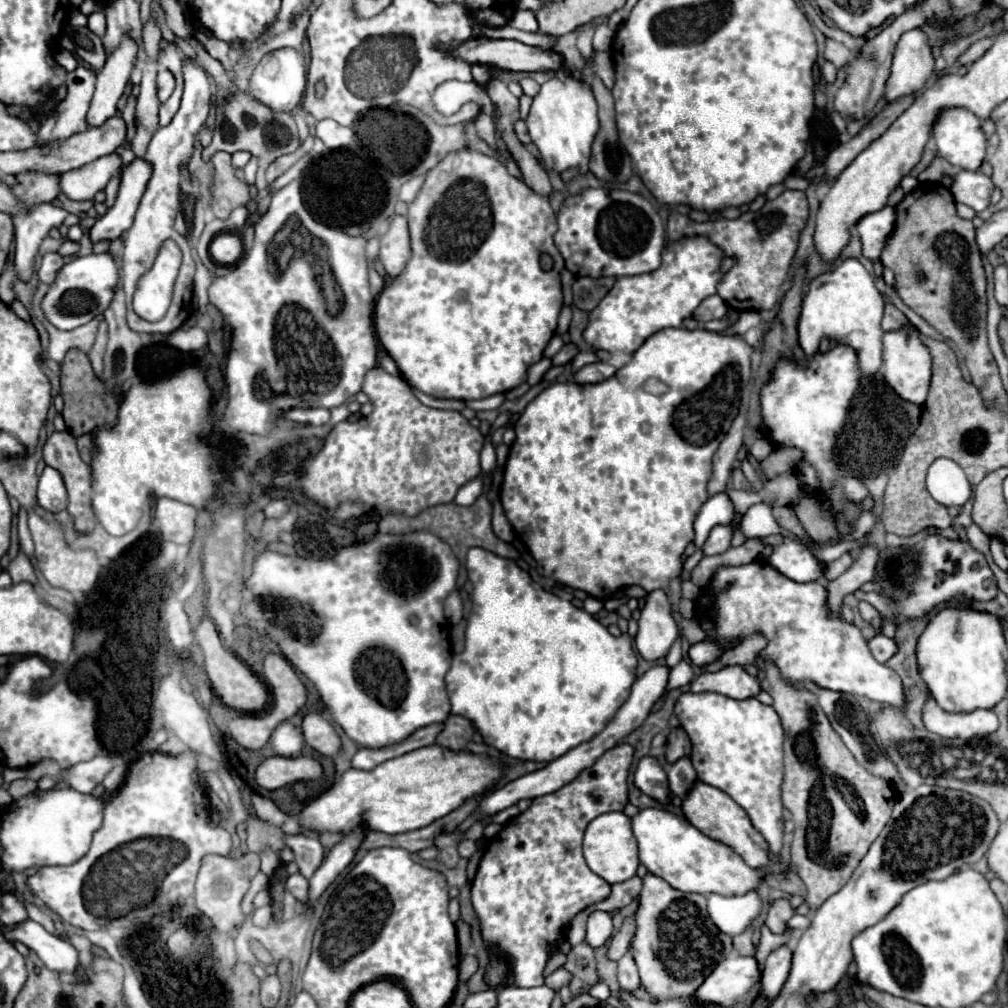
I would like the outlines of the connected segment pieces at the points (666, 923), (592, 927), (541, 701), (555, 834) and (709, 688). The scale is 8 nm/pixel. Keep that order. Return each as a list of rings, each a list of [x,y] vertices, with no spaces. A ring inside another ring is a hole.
[[[647,872],[637,910],[637,934],[633,938],[633,958],[641,984],[651,998],[689,998],[705,982],[709,972],[729,956],[731,936],[723,934],[707,914],[703,894],[685,894],[671,888],[659,876]]]
[[[593,912],[593,914],[589,914],[585,942],[591,948],[603,946],[611,938],[611,934],[613,934],[613,924],[611,924],[611,916],[607,912]]]
[[[471,548],[467,552],[467,572],[473,584],[473,606],[467,618],[465,650],[453,656],[451,670],[445,676],[451,714],[471,718],[487,746],[517,760],[553,762],[599,734],[627,700],[629,688],[637,678],[631,636],[609,634],[589,612],[543,590],[513,560],[485,548]],[[497,688],[505,688],[503,694]]]
[[[629,744],[613,746],[609,752],[605,752],[605,756],[601,756],[601,760],[597,760],[597,764],[593,764],[593,768],[585,768],[585,772],[579,772],[577,780],[571,780],[569,784],[565,784],[565,788],[533,798],[531,806],[509,820],[485,850],[471,884],[471,904],[481,926],[485,946],[491,952],[505,956],[511,964],[509,978],[513,986],[541,986],[543,968],[549,956],[557,950],[559,942],[567,936],[565,932],[575,914],[595,902],[609,898],[611,884],[587,866],[581,852],[581,842],[583,832],[593,818],[605,812],[623,810],[627,806],[627,774],[631,760],[633,748]]]
[[[729,666],[717,672],[703,672],[691,682],[691,692],[717,692],[735,700],[745,700],[761,692],[761,684],[743,666]]]

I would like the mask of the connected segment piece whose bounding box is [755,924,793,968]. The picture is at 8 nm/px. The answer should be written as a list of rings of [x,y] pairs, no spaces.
[[[761,924],[761,942],[759,942],[759,948],[757,948],[757,954],[755,954],[755,958],[757,958],[757,962],[759,962],[759,968],[763,968],[763,962],[765,962],[765,958],[769,956],[771,950],[775,950],[775,948],[781,946],[781,944],[788,943],[792,931],[791,928],[787,928],[781,935],[771,934],[769,928],[767,928],[765,924]]]

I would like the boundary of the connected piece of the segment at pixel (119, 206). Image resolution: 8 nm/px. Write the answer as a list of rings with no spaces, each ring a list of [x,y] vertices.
[[[133,158],[129,166],[125,166],[117,200],[113,208],[97,220],[97,224],[91,228],[91,240],[115,240],[123,232],[127,232],[133,224],[133,216],[137,212],[137,204],[145,192],[145,184],[149,182],[153,168],[149,168],[149,160]]]

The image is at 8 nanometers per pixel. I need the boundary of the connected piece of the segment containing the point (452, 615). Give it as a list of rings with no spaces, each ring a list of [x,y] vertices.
[[[457,592],[449,594],[447,600],[445,600],[445,616],[451,624],[457,624],[461,618],[463,618],[463,604],[461,604],[461,598]]]

